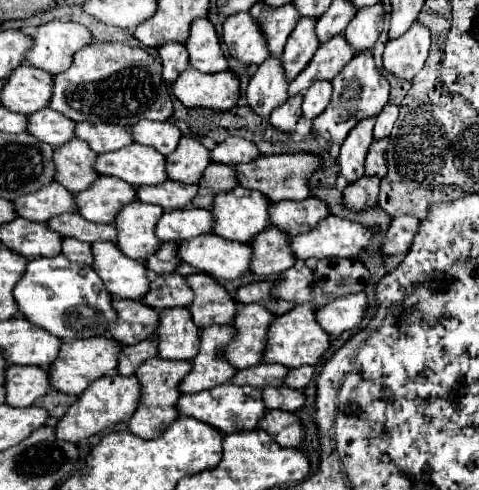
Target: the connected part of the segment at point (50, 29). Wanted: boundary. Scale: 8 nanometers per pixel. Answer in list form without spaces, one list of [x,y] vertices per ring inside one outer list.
[[[49,21],[37,27],[23,63],[57,75],[71,65],[73,53],[89,45],[89,41],[91,33],[83,25],[73,21]]]

